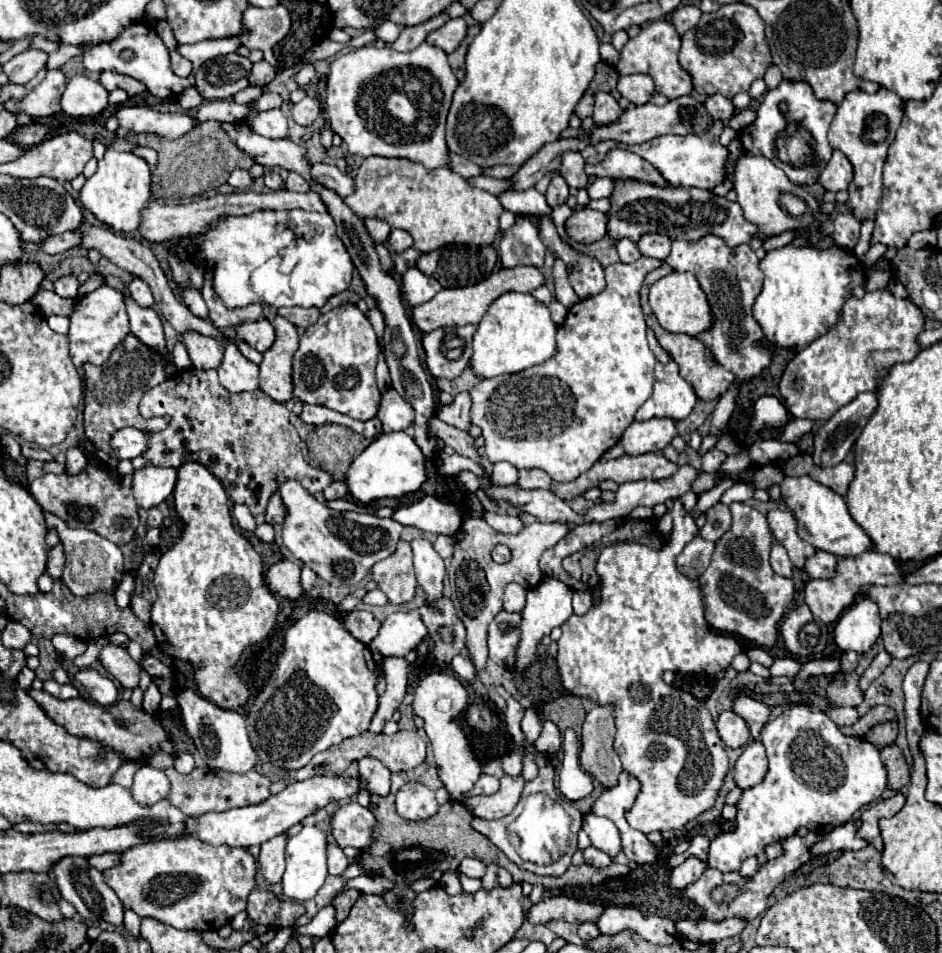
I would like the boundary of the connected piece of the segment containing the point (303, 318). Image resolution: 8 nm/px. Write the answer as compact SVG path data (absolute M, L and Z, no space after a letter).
M281 307L281 309L277 309L277 313L281 317L285 317L285 319L289 319L295 327L301 327L301 329L313 325L319 319L319 315L321 315L317 307L309 307L309 309L303 309L303 307Z

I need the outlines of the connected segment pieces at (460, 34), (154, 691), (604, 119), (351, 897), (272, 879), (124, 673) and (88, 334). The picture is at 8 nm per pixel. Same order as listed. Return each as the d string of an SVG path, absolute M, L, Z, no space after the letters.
M461 17L449 19L443 27L439 27L437 31L431 31L427 35L427 43L441 47L445 53L451 53L457 49L457 45L465 37L465 33L467 33L467 25Z
M151 683L145 691L145 697L143 697L143 709L149 713L149 715L157 715L159 713L159 703L161 703L161 691L155 683Z
M595 93L595 111L591 117L597 125L615 123L621 117L621 113L623 113L623 109L609 93Z
M347 889L347 891L343 891L339 897L333 899L333 905L335 905L335 909L337 909L337 921L343 921L343 919L349 915L349 911L351 911L351 907L353 907L353 903L357 901L359 895L361 895L361 893L359 893L357 889Z
M277 835L269 841L265 841L261 845L261 853L259 853L259 871L263 873L263 879L267 883L279 883L285 871L285 843L287 837L285 835Z
M109 643L101 649L99 661L107 669L107 673L121 683L121 687L135 689L139 685L139 665L131 659L127 649Z
M103 285L95 289L93 293L81 295L75 299L73 315L71 315L71 327L69 327L69 339L71 339L71 359L75 367L81 367L85 363L91 365L103 365L111 351L125 341L125 337L131 333L129 319L125 311L125 295L119 289L113 289L109 285Z

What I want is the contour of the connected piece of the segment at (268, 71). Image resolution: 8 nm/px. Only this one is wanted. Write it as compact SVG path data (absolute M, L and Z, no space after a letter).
M261 61L261 63L255 63L253 69L251 69L251 75L249 75L249 83L251 85L267 85L269 81L275 79L275 67L271 67L267 61Z

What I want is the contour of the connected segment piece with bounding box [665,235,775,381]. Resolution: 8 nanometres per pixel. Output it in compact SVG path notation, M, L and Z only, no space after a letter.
M705 235L695 243L679 239L673 241L671 255L665 259L665 263L671 265L673 271L691 271L705 291L713 311L713 325L709 331L695 335L695 339L709 347L717 363L721 363L727 371L733 371L737 381L757 377L765 367L771 365L775 345L767 341L761 325L753 317L753 303L761 293L763 273L759 269L759 259L749 245L727 247L723 239L715 235Z

